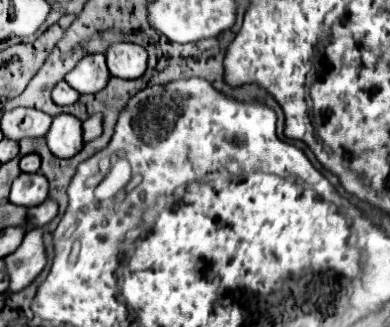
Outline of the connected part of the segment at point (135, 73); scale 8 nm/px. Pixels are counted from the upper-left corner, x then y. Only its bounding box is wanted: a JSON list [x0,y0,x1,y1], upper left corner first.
[106,42,146,78]

